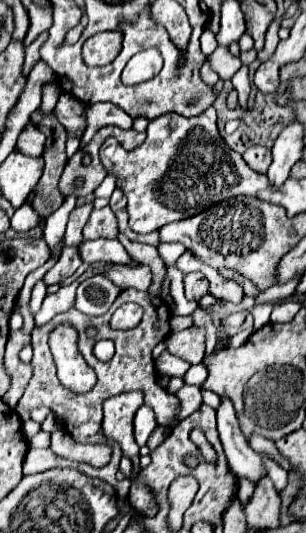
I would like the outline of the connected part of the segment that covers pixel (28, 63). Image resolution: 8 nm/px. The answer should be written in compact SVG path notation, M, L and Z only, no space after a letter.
M41 33L35 43L31 43L29 47L25 47L25 65L23 65L23 75L25 75L25 77L31 73L33 65L39 61L39 47L41 47L41 43L43 43L45 39L47 39L47 33Z

